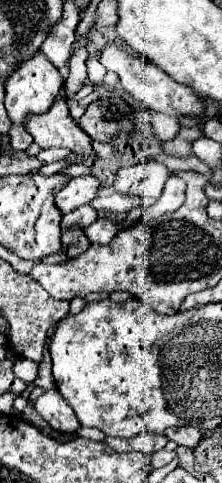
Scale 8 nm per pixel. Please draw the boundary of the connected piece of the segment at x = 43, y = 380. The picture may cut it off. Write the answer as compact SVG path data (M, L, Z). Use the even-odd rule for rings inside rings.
M53 326L52 328L50 328L50 330L48 330L48 338L46 340L46 350L44 352L44 358L42 362L38 364L38 377L34 381L35 386L41 387L46 391L55 388L55 382L51 372L51 357L48 347L55 327L56 326Z

